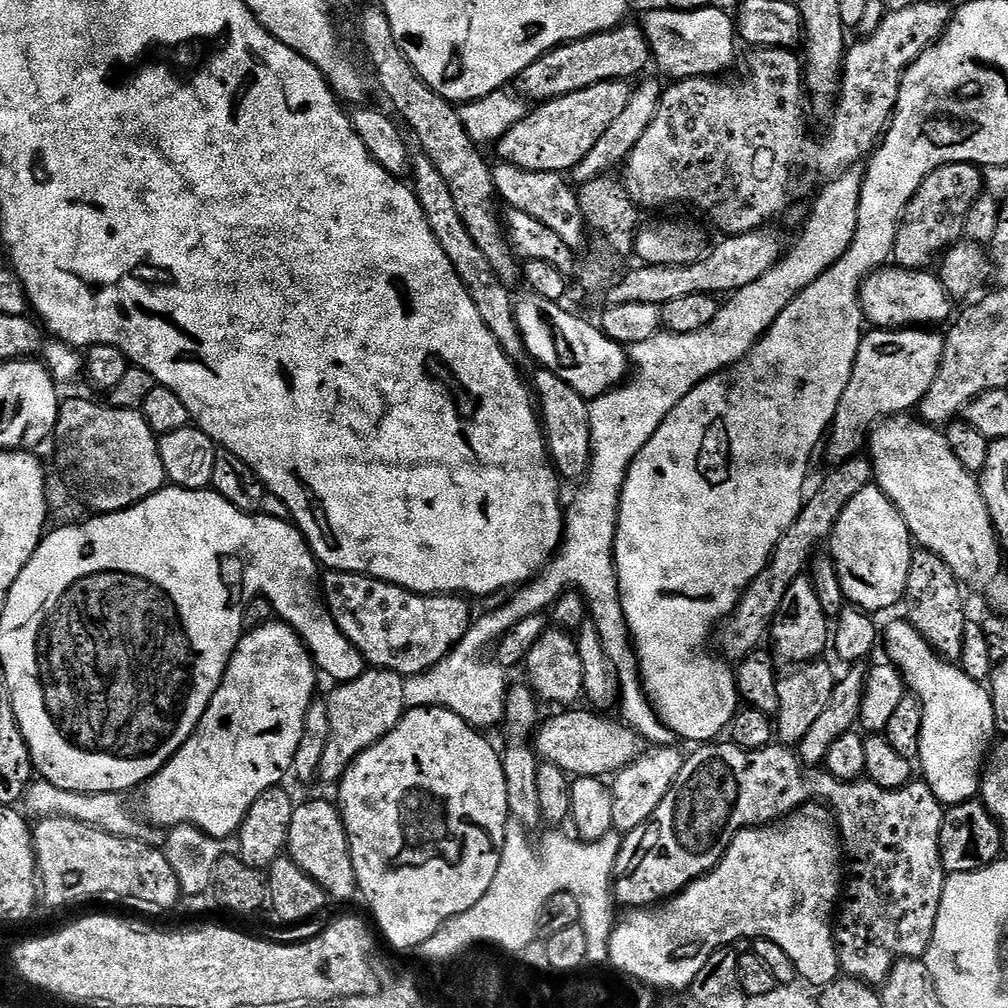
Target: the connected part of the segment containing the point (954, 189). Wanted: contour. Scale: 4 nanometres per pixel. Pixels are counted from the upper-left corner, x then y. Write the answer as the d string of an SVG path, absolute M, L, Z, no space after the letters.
M947 164L933 170L906 206L904 223L900 225L894 242L892 260L902 268L931 269L952 245L961 243L970 208L985 192L986 176L977 165Z

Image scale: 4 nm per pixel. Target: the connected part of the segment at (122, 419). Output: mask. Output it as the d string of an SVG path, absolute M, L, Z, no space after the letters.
M65 399L54 433L65 474L96 514L121 512L159 492L166 484L160 441L150 430L143 411L107 406L92 400Z

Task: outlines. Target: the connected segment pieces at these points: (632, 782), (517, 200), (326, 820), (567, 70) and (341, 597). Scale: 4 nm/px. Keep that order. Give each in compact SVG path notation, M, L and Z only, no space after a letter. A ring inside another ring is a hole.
M654 746L642 754L632 764L627 764L621 772L615 773L610 780L610 791L614 798L613 829L621 834L633 832L642 826L658 810L662 798L674 786L678 774L686 759L685 753L679 752L676 746ZM612 783L612 784L611 784Z
M500 162L493 167L492 177L499 199L505 205L508 203L509 209L522 210L522 214L530 214L530 218L538 218L538 222L550 226L550 230L561 234L569 234L568 232L574 231L579 224L582 224L580 197L574 191L573 185L561 173L522 170L513 164Z
M308 800L305 804L302 802L296 804L294 810L294 818L290 818L290 834L288 835L288 846L286 849L287 855L291 856L295 864L302 869L310 878L314 878L314 882L318 882L318 886L324 888L324 893L327 894L329 901L335 902L337 900L340 904L348 904L352 899L357 899L360 896L360 883L356 877L356 871L354 870L354 858L352 857L352 851L350 850L350 838L348 837L348 831L344 825L344 817L341 816L339 807L335 803L332 804L328 800Z
M625 22L618 28L611 28L609 32L583 36L570 44L560 45L553 52L547 52L545 56L526 66L526 70L522 70L518 78L518 85L520 84L521 88L519 91L532 102L562 98L566 94L598 86L598 82L631 81L632 76L639 77L639 72L648 63L651 65L653 60L652 46L644 34L643 27L636 25L635 28L631 22Z
M325 571L322 595L342 634L364 655L365 665L385 668L405 678L421 676L442 662L474 619L471 603L463 595L423 596L362 572Z

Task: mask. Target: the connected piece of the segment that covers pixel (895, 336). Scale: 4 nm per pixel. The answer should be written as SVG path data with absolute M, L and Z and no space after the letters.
M913 326L911 328L878 328L872 331L869 331L867 335L863 337L860 341L860 353L858 354L858 358L854 364L854 370L852 371L852 377L850 378L850 382L846 386L846 390L842 394L842 402L838 402L838 410L836 411L836 416L832 419L832 427L830 429L830 435L826 440L826 448L828 444L828 456L832 460L836 460L834 462L843 462L845 460L852 459L853 456L857 455L861 451L860 448L865 447L866 441L869 439L870 433L873 427L891 417L899 416L901 414L908 414L913 411L920 403L922 402L922 398L926 394L926 390L930 390L930 386L934 386L934 380L938 378L938 372L940 367L943 364L944 358L944 345L945 345L945 337L943 335L940 336L936 330L925 330L920 326Z

